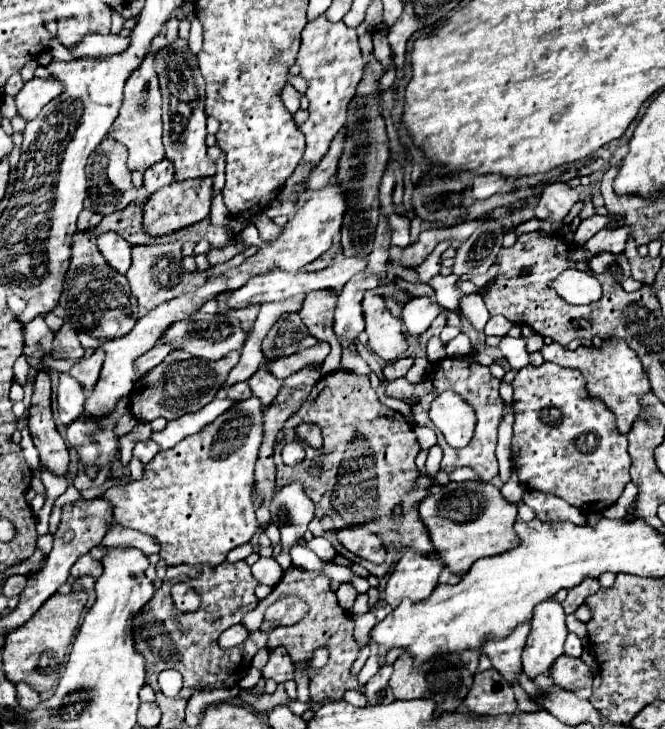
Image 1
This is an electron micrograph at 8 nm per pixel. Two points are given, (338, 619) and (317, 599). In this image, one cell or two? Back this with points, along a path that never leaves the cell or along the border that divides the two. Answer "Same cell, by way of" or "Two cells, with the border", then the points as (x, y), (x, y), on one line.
Same cell, by way of (329, 612)

